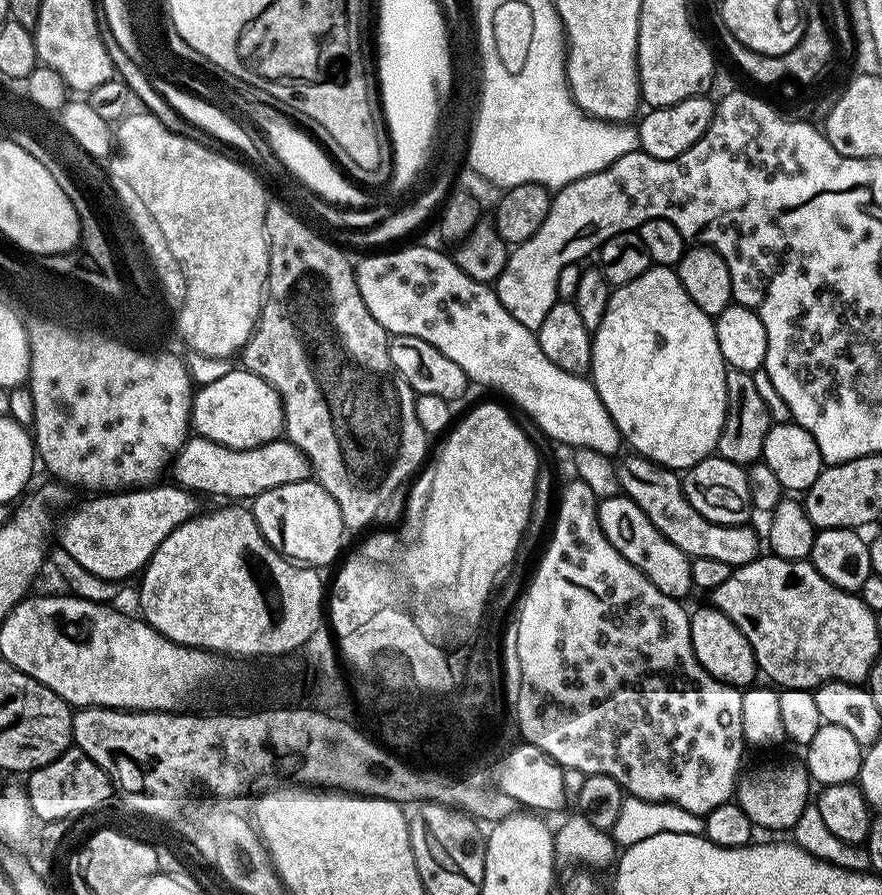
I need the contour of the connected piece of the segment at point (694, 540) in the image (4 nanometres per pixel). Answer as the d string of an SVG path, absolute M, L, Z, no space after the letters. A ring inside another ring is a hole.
M628 454L624 461L619 461L616 473L623 495L636 503L657 530L690 558L719 558L733 568L740 568L761 555L762 536L752 529L751 523L715 524L698 514L684 497L681 477L675 471L662 468L639 454Z

